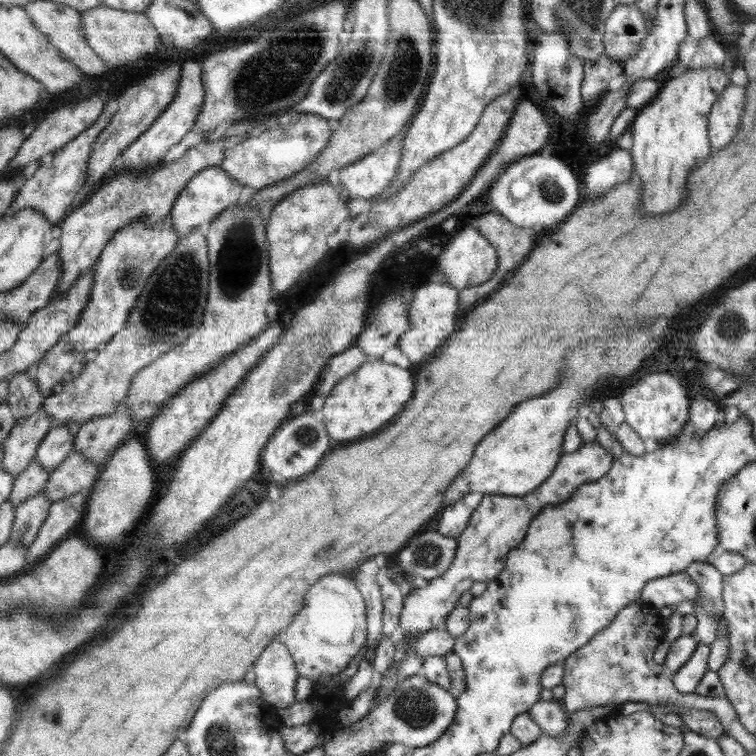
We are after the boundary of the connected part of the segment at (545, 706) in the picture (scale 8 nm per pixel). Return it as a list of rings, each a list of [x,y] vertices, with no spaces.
[[[536,702],[527,713],[540,726],[542,732],[548,735],[562,735],[568,729],[568,715],[560,702]]]

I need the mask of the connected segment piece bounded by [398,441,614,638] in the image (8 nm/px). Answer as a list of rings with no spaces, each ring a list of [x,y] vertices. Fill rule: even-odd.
[[[592,441],[592,443],[582,442],[578,450],[571,453],[563,452],[552,474],[537,489],[525,494],[523,497],[502,496],[502,494],[484,495],[477,508],[472,510],[469,525],[466,526],[457,540],[455,557],[448,570],[437,579],[430,580],[426,587],[416,588],[414,592],[410,592],[410,595],[405,596],[403,609],[399,616],[398,632],[402,632],[404,638],[413,638],[415,634],[421,634],[438,627],[438,623],[448,617],[452,609],[458,605],[460,596],[466,590],[470,590],[474,582],[487,583],[500,574],[500,571],[505,567],[508,553],[521,544],[532,518],[536,517],[540,510],[546,505],[556,505],[568,500],[581,484],[602,478],[610,470],[613,460],[612,453],[606,451],[598,441]]]

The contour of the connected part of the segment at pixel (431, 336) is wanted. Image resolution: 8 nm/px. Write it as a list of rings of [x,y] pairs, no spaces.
[[[428,284],[418,288],[411,302],[408,313],[410,313],[410,328],[402,334],[398,340],[399,348],[403,356],[406,356],[411,366],[416,362],[422,362],[436,352],[456,329],[460,310],[459,291],[448,284]]]

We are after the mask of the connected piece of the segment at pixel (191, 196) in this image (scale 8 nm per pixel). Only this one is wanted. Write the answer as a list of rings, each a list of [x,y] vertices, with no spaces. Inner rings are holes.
[[[212,166],[196,174],[186,184],[182,193],[178,194],[178,199],[170,210],[171,224],[179,238],[184,238],[192,230],[217,218],[228,207],[236,205],[244,188],[245,186],[240,182],[235,182],[221,166]]]

